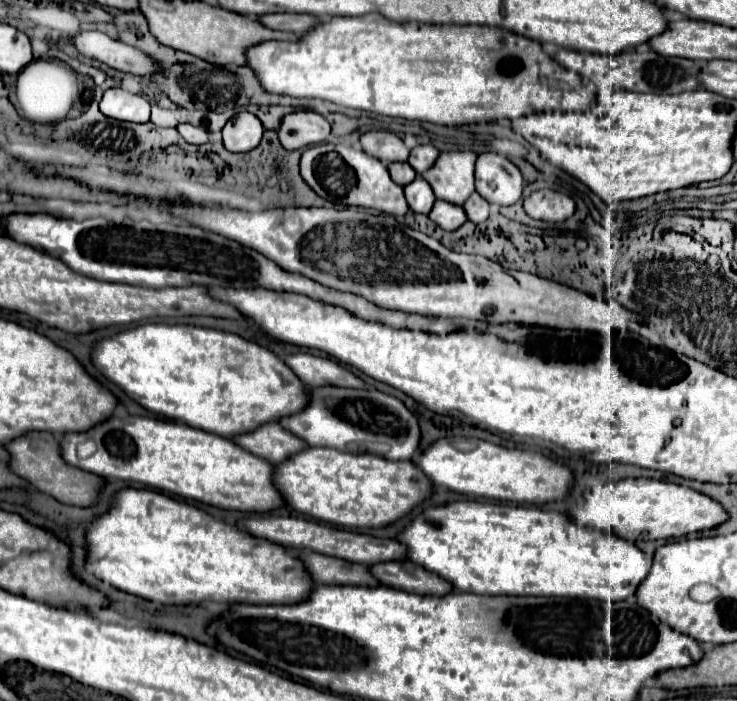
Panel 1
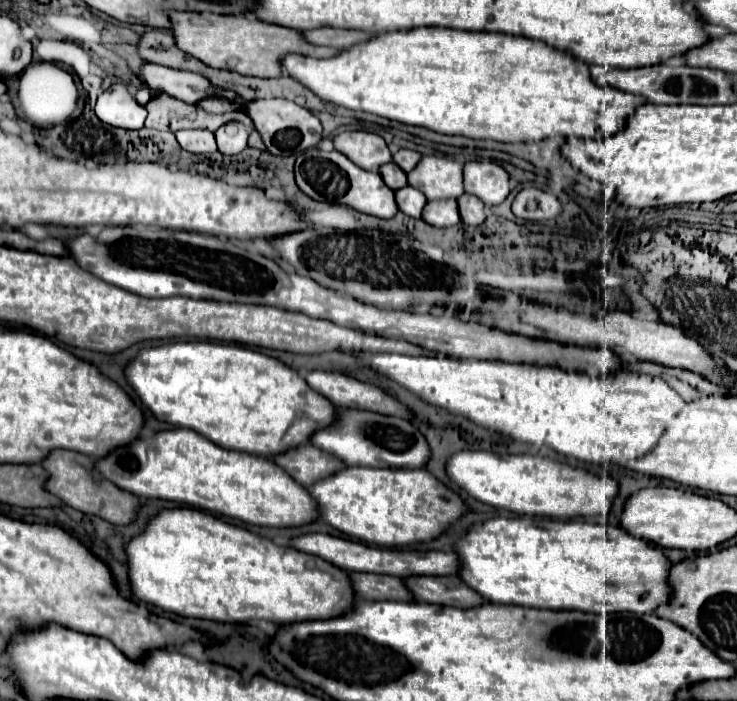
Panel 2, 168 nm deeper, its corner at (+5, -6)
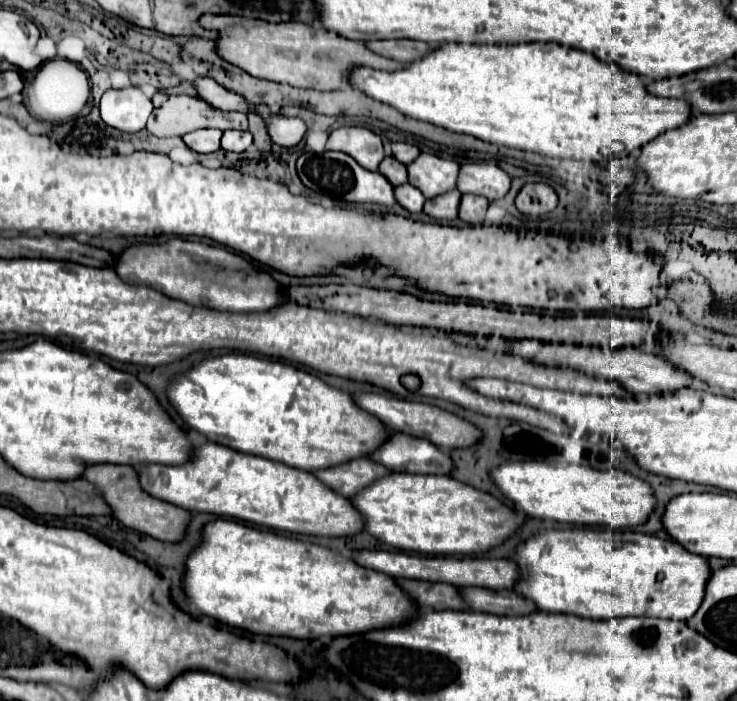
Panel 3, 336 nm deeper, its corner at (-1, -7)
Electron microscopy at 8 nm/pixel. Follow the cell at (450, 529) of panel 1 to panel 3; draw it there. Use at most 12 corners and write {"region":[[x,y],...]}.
{"region":[[539,531],[541,611],[689,621],[711,567],[637,531]]}

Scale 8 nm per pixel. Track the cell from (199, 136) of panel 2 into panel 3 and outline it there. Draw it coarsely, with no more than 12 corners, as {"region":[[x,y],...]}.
{"region":[[197,129],[183,135],[187,147],[197,153],[219,149],[223,131]]}

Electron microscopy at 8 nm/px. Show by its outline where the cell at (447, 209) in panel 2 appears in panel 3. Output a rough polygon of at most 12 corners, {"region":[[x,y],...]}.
{"region":[[457,189],[427,199],[423,213],[433,219],[457,219]]}

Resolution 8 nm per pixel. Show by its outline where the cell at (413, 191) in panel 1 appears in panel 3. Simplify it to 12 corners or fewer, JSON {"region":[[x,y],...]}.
{"region":[[413,185],[395,187],[395,199],[409,213],[421,213],[425,197]]}

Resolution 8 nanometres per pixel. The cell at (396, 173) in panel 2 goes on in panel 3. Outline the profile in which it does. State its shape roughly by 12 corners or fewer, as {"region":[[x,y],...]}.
{"region":[[385,157],[379,173],[395,187],[407,183],[407,167]]}

